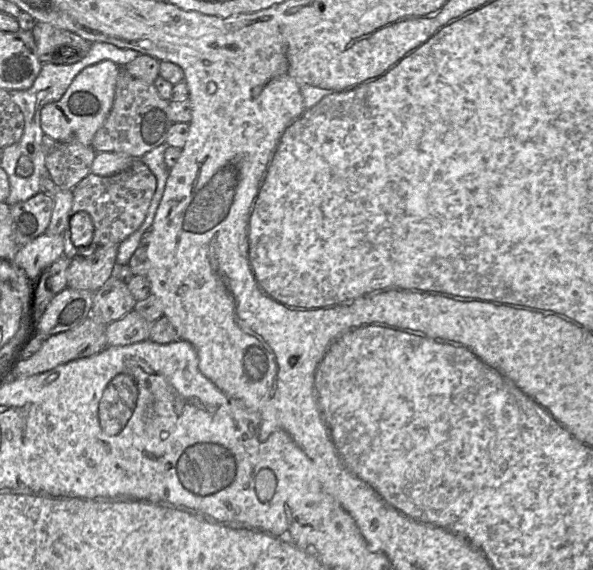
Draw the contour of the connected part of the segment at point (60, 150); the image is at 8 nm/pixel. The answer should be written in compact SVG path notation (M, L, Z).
M44 134L42 151L45 166L54 183L60 189L73 188L89 173L96 155L91 145L84 145L77 140L61 142Z

